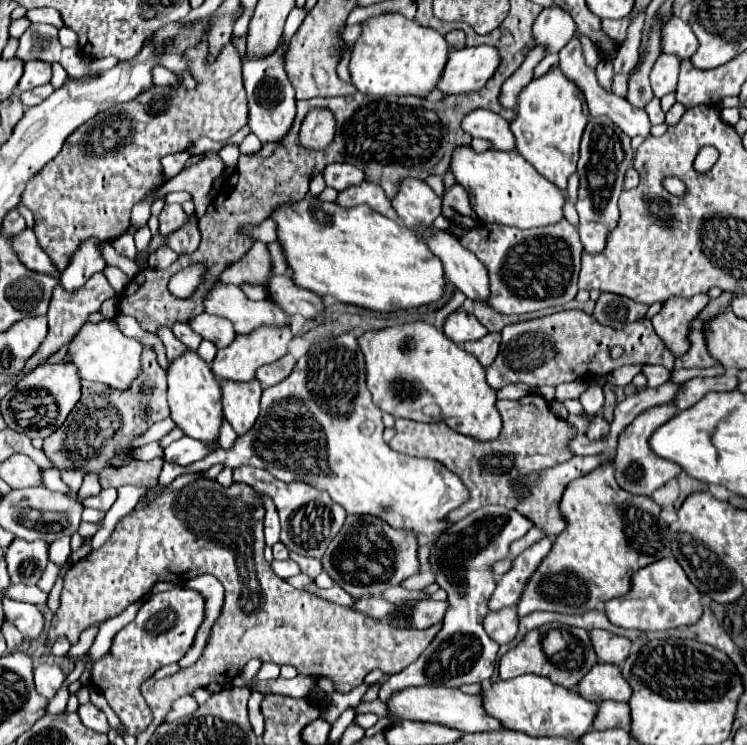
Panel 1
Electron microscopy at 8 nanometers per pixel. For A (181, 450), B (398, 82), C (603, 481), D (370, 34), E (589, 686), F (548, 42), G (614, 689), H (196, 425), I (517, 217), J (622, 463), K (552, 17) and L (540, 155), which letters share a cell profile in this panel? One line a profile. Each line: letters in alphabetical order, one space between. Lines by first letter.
A
B D
C
E G
F K
H
I
J
L

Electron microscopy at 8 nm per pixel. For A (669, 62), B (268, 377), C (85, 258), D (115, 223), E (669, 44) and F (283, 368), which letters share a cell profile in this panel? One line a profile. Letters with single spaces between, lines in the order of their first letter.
A
B F
C
D
E

